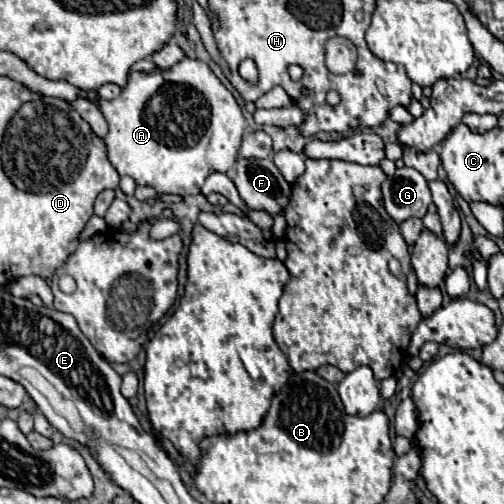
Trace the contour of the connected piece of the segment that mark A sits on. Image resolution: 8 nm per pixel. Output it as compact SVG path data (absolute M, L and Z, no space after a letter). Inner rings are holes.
M182 58L172 68L154 68L152 72L130 72L128 86L114 100L94 96L110 130L104 138L108 146L108 160L120 176L132 176L136 184L154 186L160 194L198 194L206 176L214 170L228 172L238 156L242 134L248 124L238 110L234 96L212 74L206 62Z

